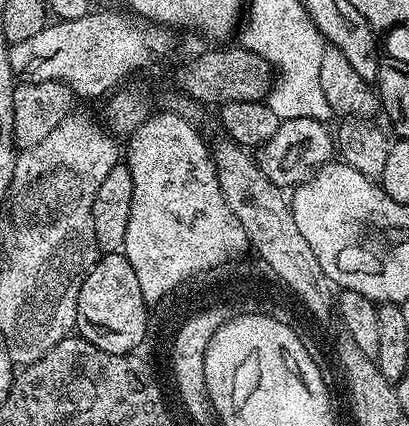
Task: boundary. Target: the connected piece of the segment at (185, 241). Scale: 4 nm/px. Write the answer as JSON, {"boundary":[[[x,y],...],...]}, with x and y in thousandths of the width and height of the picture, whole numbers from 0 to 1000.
{"boundary":[[[413,258],[389,263],[364,272],[308,329],[308,383],[325,446],[298,596],[318,624],[328,624],[347,700],[364,718],[379,709],[381,695],[408,685],[433,657],[460,648],[462,638],[509,627],[557,599],[577,610],[611,582],[601,540],[592,540],[592,521],[572,512],[572,493],[562,493],[562,484],[553,484],[553,465],[543,465],[518,359],[511,340],[499,340],[504,329],[487,300]]]}

